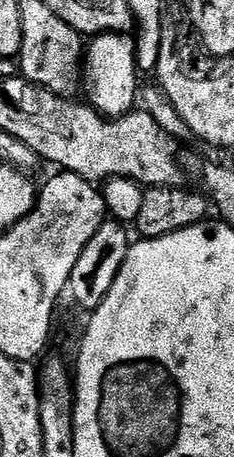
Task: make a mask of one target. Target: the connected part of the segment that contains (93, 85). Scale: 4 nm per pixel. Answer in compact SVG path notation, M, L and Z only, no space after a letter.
M119 32L116 34L100 34L93 39L94 42L85 47L84 61L82 63L82 85L81 89L86 90L84 95L85 101L93 106L99 114L113 120L121 116L121 114L129 114L135 109L136 103L140 98L140 85L138 86L138 77L140 71L138 69L138 59L133 43L126 40L127 35Z

